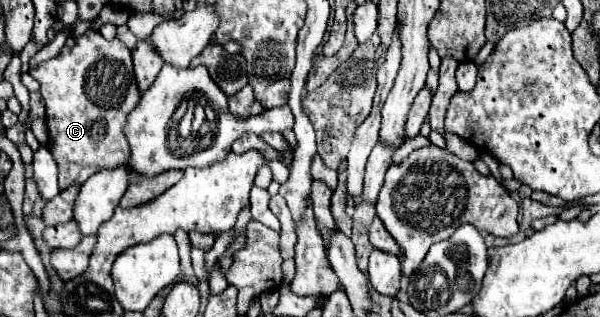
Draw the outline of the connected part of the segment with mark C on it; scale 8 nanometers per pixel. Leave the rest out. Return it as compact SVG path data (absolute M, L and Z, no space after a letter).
M86 30L80 38L68 38L66 46L56 58L40 62L30 70L30 76L40 82L40 94L46 102L46 126L48 126L48 148L58 164L60 188L66 190L70 184L84 184L98 168L114 168L130 158L130 144L126 142L124 126L126 116L140 102L140 90L134 82L130 50L120 40L106 40L102 34Z

